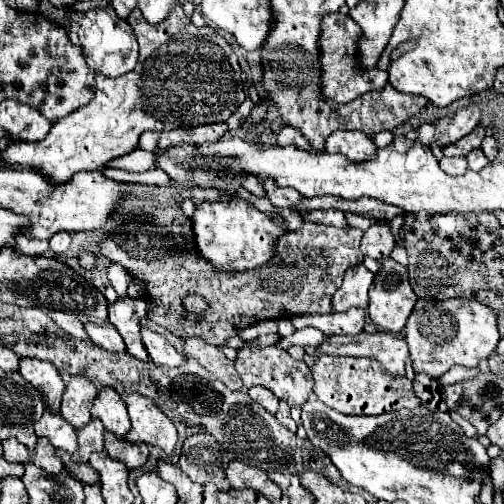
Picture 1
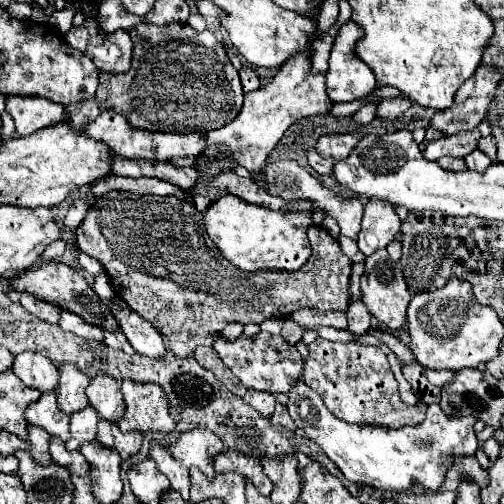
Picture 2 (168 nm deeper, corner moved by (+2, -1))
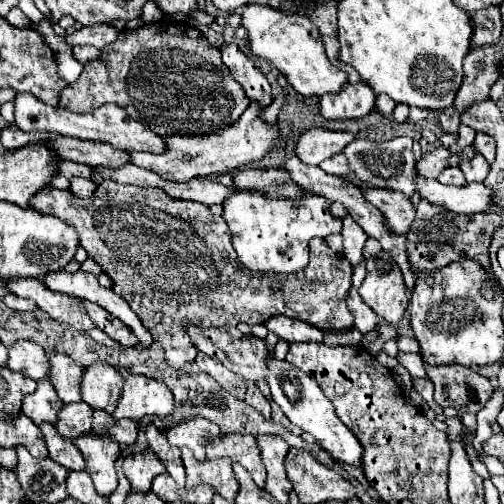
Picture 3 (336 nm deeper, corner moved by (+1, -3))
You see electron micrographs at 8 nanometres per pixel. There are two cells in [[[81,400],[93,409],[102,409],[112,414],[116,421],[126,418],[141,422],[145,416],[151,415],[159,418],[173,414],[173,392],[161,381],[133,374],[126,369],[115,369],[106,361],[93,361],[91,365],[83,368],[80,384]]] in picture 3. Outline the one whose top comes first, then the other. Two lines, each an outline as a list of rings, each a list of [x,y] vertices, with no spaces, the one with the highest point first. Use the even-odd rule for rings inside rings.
[[[93,361],[83,368],[80,392],[81,400],[91,408],[113,414],[121,399],[121,373],[106,361]]]
[[[118,369],[122,376],[122,393],[112,416],[116,421],[126,418],[141,422],[145,416],[159,418],[173,414],[173,392],[161,381]]]

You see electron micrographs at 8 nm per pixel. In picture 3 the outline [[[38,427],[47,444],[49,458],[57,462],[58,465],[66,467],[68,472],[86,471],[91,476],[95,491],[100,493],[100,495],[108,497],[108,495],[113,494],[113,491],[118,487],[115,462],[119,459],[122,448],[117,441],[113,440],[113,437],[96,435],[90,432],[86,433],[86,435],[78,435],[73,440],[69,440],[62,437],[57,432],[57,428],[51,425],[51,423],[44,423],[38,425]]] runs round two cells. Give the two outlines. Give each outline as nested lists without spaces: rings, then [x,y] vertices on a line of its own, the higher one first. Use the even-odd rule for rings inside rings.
[[[44,423],[38,427],[47,444],[49,458],[57,462],[58,465],[66,467],[68,472],[85,469],[85,461],[81,451],[75,447],[72,440],[62,437],[51,423]]]
[[[93,432],[78,435],[72,440],[83,456],[87,474],[91,476],[97,493],[108,497],[117,489],[115,462],[120,457],[121,448],[110,436],[96,435]]]

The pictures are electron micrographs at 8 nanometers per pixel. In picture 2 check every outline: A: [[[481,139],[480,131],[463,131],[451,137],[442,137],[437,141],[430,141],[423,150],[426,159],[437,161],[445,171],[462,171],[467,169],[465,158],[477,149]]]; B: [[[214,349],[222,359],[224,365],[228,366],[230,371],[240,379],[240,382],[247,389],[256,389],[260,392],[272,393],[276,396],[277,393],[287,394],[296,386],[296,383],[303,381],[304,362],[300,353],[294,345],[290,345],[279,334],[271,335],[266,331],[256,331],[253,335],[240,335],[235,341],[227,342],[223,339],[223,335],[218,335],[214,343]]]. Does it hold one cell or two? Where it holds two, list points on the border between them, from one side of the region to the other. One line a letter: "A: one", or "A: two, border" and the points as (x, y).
A: two, border (464, 158), (445, 155), (437, 161)
B: one

